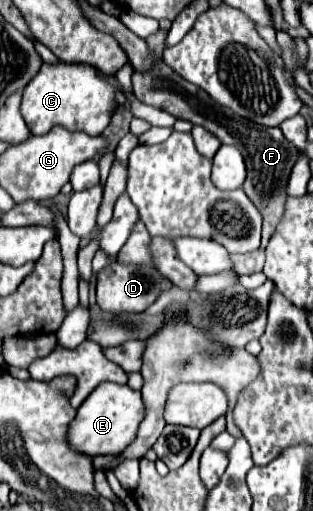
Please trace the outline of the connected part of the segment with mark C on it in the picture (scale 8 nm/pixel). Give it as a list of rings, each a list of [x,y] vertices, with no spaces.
[[[43,64],[37,76],[27,84],[21,102],[21,114],[33,134],[47,134],[51,126],[61,124],[69,130],[83,130],[89,136],[99,136],[111,122],[117,110],[119,88],[105,74],[87,64]]]

